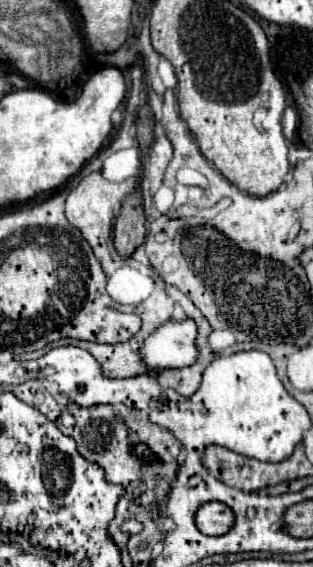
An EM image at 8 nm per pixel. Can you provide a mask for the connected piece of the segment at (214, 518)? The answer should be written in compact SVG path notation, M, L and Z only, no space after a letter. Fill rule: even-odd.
M210 501L196 511L196 527L204 535L224 535L230 531L232 523L234 515L224 503Z

